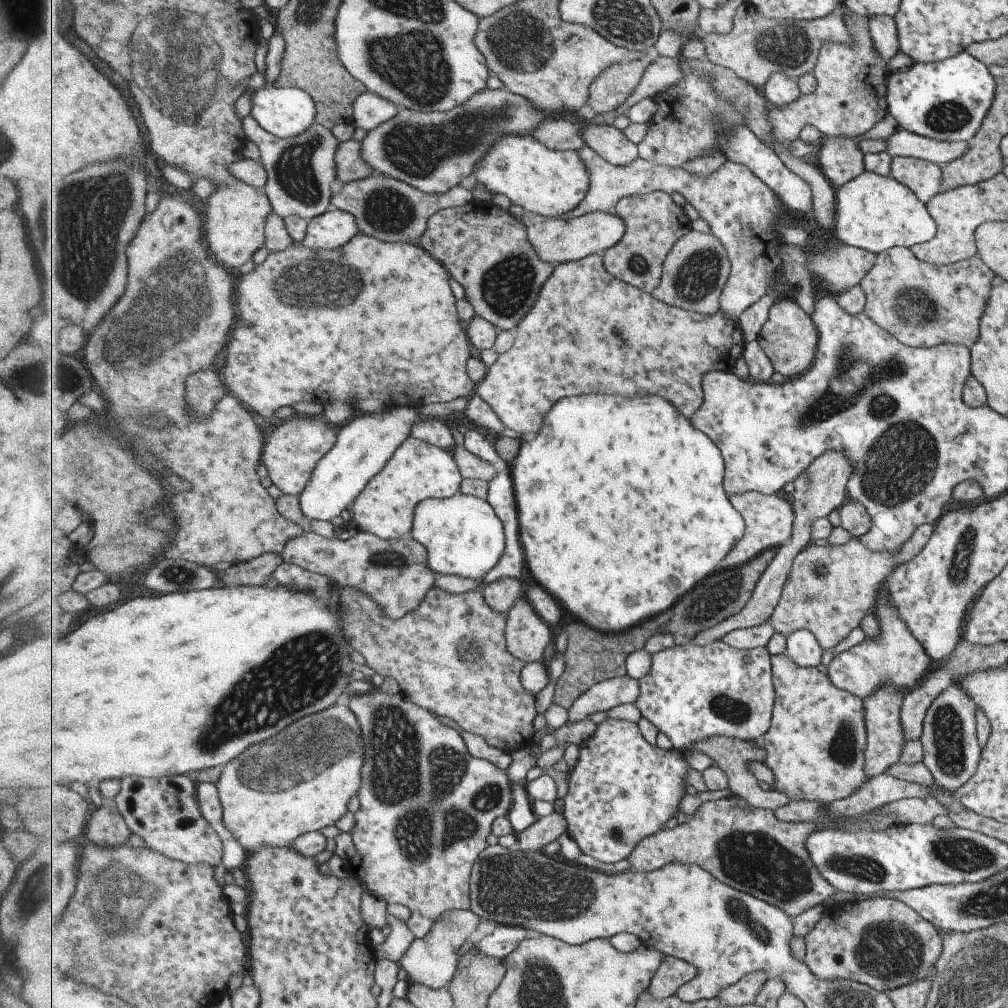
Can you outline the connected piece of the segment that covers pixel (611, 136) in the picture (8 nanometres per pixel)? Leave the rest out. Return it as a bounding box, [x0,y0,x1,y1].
[581,123,640,166]

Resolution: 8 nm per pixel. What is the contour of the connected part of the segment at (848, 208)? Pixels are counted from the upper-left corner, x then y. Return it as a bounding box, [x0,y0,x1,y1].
[833,171,935,255]

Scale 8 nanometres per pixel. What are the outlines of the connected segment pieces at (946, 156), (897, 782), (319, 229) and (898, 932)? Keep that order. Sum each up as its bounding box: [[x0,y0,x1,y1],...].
[[885,128,967,167],[824,773,930,815],[301,207,360,250],[804,897,941,992]]

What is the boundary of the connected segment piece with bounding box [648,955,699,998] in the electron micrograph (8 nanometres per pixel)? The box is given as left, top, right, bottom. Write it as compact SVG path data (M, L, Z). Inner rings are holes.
M667 955L648 990L653 992L655 998L669 998L674 996L681 986L697 978L697 972L699 972L697 966Z

